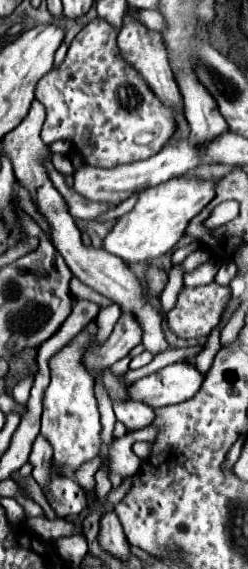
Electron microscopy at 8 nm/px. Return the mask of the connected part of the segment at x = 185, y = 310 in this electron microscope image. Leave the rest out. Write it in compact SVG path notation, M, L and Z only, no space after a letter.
M217 282L187 288L183 286L177 304L167 312L167 328L179 338L201 338L219 324L221 314L227 306L231 290Z

